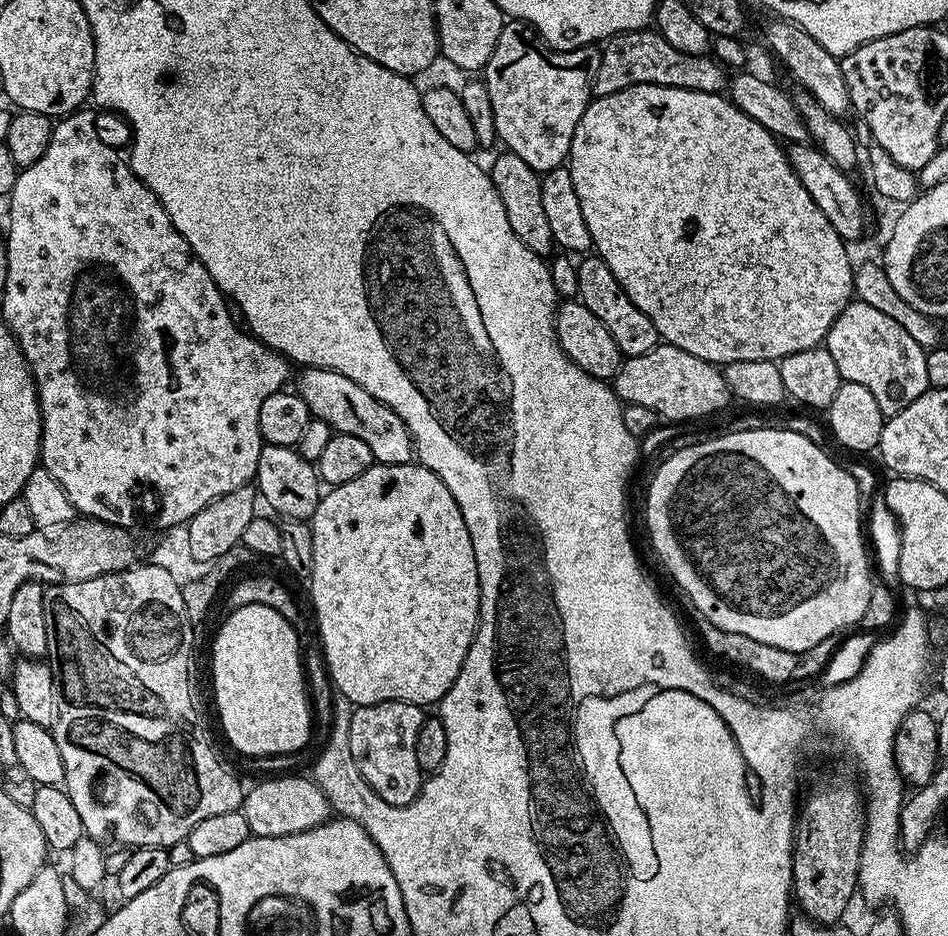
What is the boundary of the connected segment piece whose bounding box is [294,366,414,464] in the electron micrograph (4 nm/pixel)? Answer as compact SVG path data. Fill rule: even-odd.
M305 367L304 372L296 380L294 391L306 402L309 417L326 422L333 433L354 434L370 446L373 461L378 464L411 464L414 460L412 438L405 426L378 398L374 398L358 382L346 378L346 374L338 374L329 368Z

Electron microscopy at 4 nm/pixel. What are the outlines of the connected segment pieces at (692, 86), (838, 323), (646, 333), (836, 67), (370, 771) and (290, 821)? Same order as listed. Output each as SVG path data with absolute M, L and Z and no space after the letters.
M647 27L620 32L603 41L598 74L592 79L592 94L593 97L618 94L618 90L626 90L635 84L653 84L720 94L727 89L729 83L729 73L720 61L708 54L682 54L682 50L674 50L674 46L670 46L670 42L666 42L660 32Z
M853 299L838 314L828 331L826 346L838 365L841 381L866 386L886 418L906 410L910 402L929 389L924 348L906 334L902 325L862 300Z
M595 254L585 255L581 260L584 261L576 264L578 299L588 307L590 314L594 314L594 318L598 318L598 322L602 322L602 326L606 326L606 330L610 330L610 338L614 338L614 346L618 346L621 357L646 354L655 348L660 335L654 322L650 322L650 318L646 318L646 314L642 314L642 310L630 302L626 290L622 290L618 278L614 278L610 266L606 266L601 256Z
M768 18L765 22L764 40L769 50L784 63L785 70L800 83L799 87L803 91L810 93L830 114L841 118L849 115L852 103L846 78L842 78L840 61L834 54L830 54L830 50L826 50L826 46L822 46L822 42L814 42L814 38L810 38L802 26L779 18Z
M378 702L377 704L361 704L353 707L348 718L348 752L354 758L354 766L362 774L362 778L382 798L382 802L390 802L390 806L406 806L418 798L420 787L425 782L425 773L418 766L418 754L414 746L418 746L418 730L422 730L426 712L421 705L410 702Z
M276 776L247 789L242 811L254 836L285 836L310 830L330 819L330 805L326 794L316 781L304 776Z

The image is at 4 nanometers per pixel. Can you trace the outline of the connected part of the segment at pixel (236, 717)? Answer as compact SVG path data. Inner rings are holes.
M242 606L241 608L231 609L227 613L229 616L225 618L224 625L216 632L216 641L212 644L212 688L216 691L216 708L220 711L220 724L224 727L224 736L237 748L240 752L245 752L248 756L284 756L287 752L296 752L308 740L308 735L312 732L312 712L308 709L308 696L304 693L304 672L300 669L300 640L296 637L297 625L293 621L282 618L282 614L278 614L278 610L270 610L270 606Z

